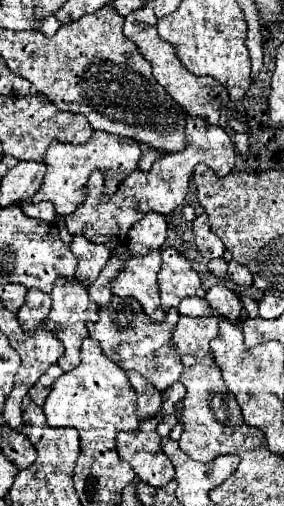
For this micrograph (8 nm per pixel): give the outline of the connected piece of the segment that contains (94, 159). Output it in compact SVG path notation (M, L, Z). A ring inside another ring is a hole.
M94 131L90 141L84 145L52 141L44 155L44 163L48 169L46 169L44 181L42 181L40 189L34 193L32 201L34 203L52 201L58 215L68 215L84 201L82 187L86 185L86 181L94 169L118 173L118 175L106 175L106 197L110 197L114 193L116 185L122 181L122 177L132 173L132 169L138 165L140 155L142 155L142 151L136 141L132 141L130 137L120 137L120 135L112 135L112 133L104 133L104 131Z

